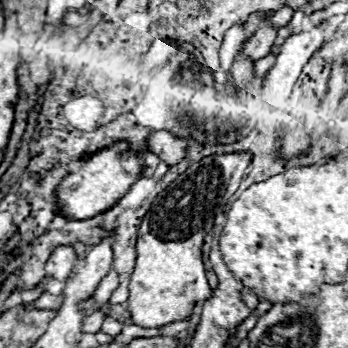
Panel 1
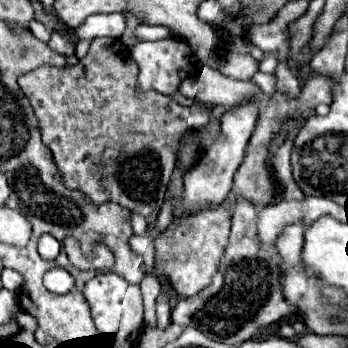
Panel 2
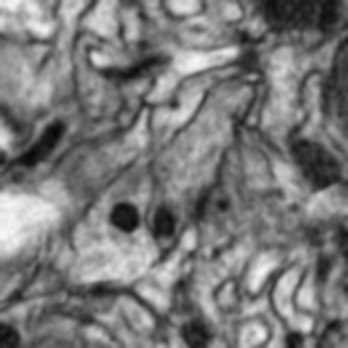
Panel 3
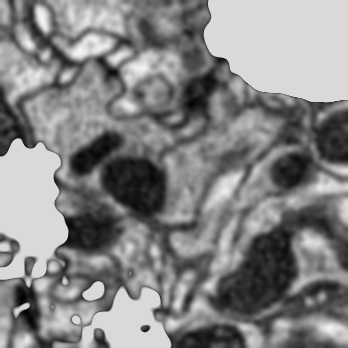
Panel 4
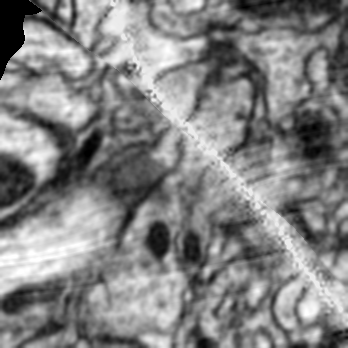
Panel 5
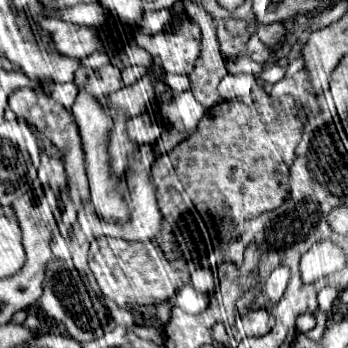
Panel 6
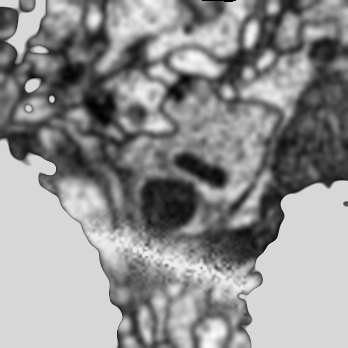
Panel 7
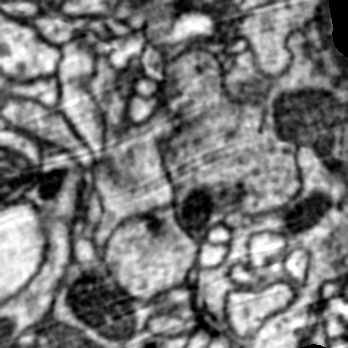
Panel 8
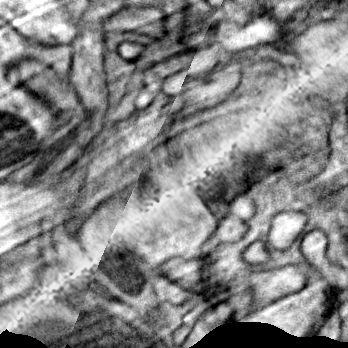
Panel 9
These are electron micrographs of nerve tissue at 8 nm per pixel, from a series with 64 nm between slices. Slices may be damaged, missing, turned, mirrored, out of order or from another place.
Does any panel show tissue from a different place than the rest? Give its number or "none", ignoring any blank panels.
1

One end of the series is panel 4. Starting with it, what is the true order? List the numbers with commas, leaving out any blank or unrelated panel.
4, 7, 2, 6, 8, 9, 3, 5

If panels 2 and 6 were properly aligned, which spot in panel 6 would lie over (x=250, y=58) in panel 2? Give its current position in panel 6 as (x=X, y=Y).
(x=87, y=70)

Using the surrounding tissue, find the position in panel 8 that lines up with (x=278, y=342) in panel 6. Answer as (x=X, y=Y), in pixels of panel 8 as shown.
(x=307, y=309)

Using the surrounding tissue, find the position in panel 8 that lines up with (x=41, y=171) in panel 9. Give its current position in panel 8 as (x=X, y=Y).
(x=54, y=187)

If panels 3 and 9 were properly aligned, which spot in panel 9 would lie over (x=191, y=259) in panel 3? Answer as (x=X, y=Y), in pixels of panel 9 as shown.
(x=218, y=232)

